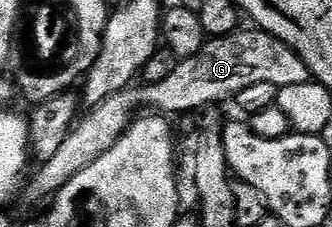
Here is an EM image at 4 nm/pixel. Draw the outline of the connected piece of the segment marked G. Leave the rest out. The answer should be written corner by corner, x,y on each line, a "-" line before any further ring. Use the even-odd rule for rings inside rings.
246,27
239,28
237,33
233,33
232,35
224,35
223,37
211,37
207,40
205,47
201,49
196,55
192,55
191,57
183,57
179,60
178,66
175,71
173,71
166,79
160,80
160,82
156,82
154,84
143,84
141,86
142,89
134,89
131,88
129,91
123,91
121,93
114,93
108,99
104,99
100,102
100,104
93,106
89,110
90,114
87,115
86,118
83,116
81,120
75,124
74,128
70,130
70,134
68,135
68,139
64,139
64,143
60,146
60,151
56,151
56,155
52,155
52,159
48,159
47,161
41,162
38,174
35,175
34,178
30,181
30,197
34,201
42,201
47,197
47,199
53,198
58,194
62,188
68,184
69,181
74,180
75,175
78,172
84,171
86,167
88,167
94,160
100,159
102,155
109,148
113,147
114,144
122,137
122,133
125,132
127,128
131,125
131,122
134,121
136,117
136,111
134,111
134,105
150,105
154,104
153,107
159,114
163,115
171,115
170,113
190,113
193,114
195,111
202,109
206,105
218,105
219,103
223,103
222,101
226,101
229,99
237,98
237,95
240,91
244,91
244,87
252,87
255,83
272,83
273,85
277,85
279,89
283,89
284,87
292,87
293,85
299,85
300,83
304,83
305,81
311,80
310,72
308,71
308,67
304,63
304,59
300,59
300,55
296,55
296,51
292,51
292,47
288,47
284,43
280,43
280,39
276,39
272,35
268,35
263,31
263,29
257,27
249,27
250,29
246,29

